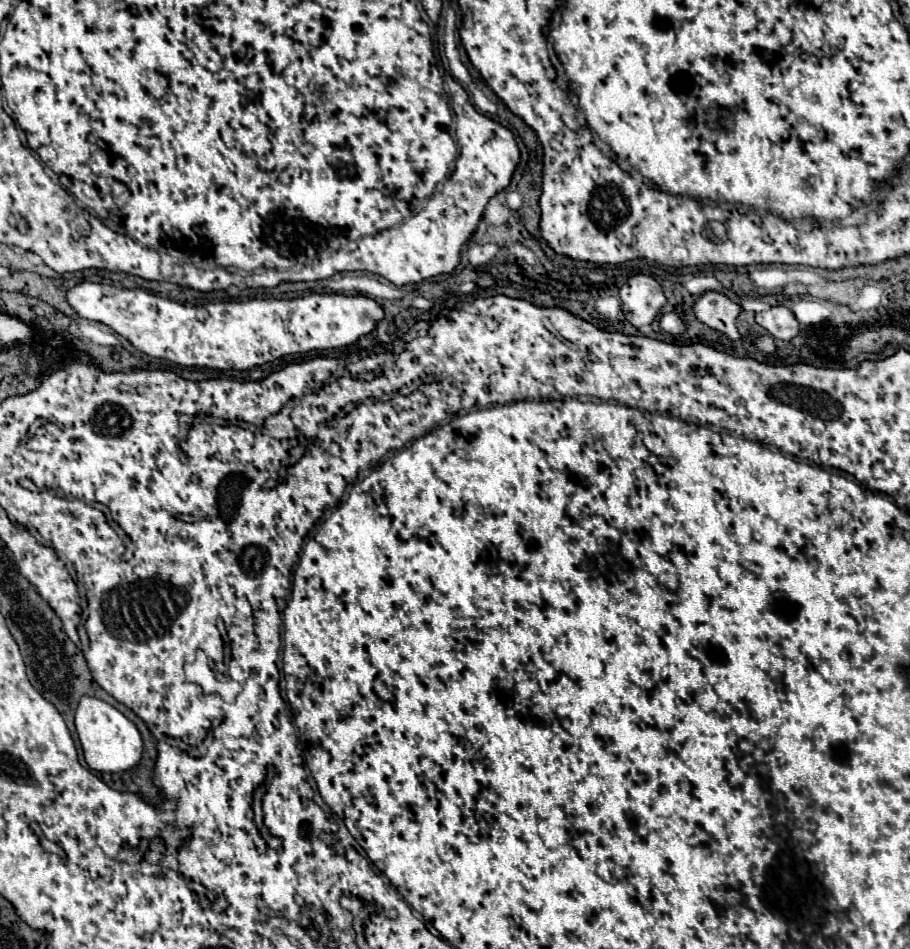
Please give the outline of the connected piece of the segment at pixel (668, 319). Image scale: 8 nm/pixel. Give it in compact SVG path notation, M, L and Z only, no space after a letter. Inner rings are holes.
M662 316L662 318L660 318L660 326L662 326L666 332L674 334L674 336L678 336L678 334L684 332L684 322L682 322L678 316Z

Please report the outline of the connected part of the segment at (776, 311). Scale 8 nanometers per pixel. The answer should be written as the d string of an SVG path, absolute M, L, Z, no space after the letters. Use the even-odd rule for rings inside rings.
M772 306L766 312L756 314L756 324L760 324L768 334L778 340L792 340L798 334L798 320L786 306Z

